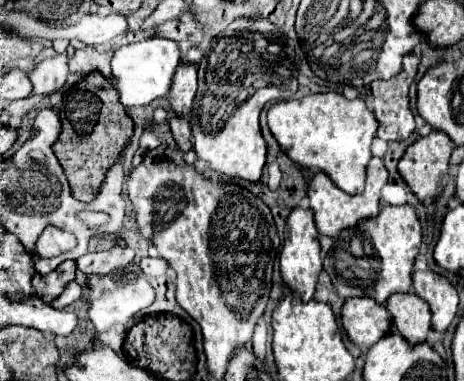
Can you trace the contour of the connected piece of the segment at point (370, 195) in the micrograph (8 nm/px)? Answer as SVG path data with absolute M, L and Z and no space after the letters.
M372 158L368 162L364 194L354 194L354 196L346 194L324 172L316 172L314 178L310 180L310 186L308 186L308 198L310 198L310 208L314 212L314 224L316 224L318 232L334 238L344 228L352 228L352 226L356 226L362 220L378 216L378 210L380 210L380 190L382 190L382 186L386 182L388 182L388 172L386 172L386 166L384 166L384 162L380 158Z

